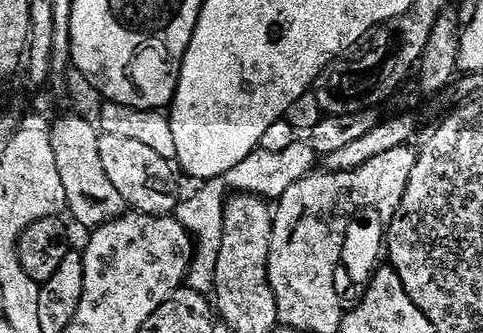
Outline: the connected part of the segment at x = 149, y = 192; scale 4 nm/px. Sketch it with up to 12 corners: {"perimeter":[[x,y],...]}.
{"perimeter":[[108,134],[105,176],[132,211],[174,215],[176,167],[145,144]]}

